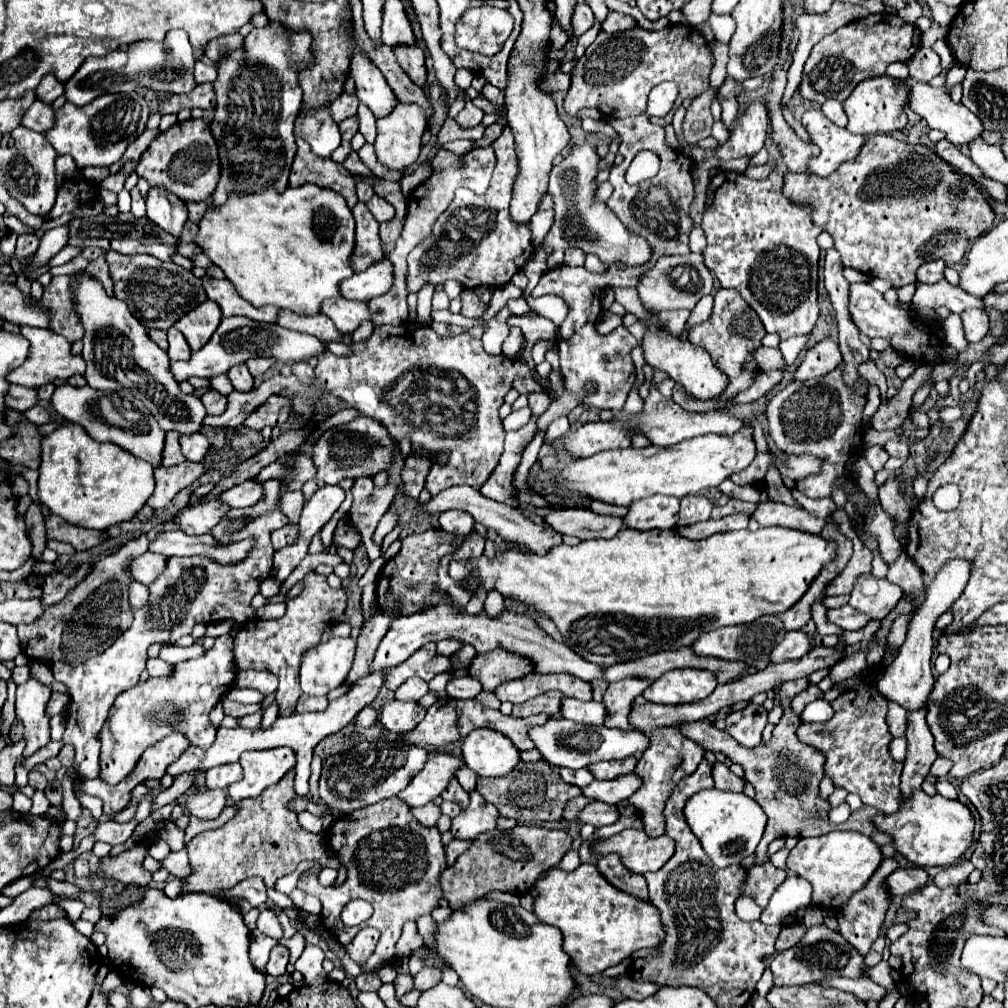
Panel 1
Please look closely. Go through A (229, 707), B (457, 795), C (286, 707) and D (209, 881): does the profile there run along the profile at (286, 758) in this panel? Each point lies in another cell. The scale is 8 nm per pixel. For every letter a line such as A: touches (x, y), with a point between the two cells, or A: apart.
A: apart
B: apart
C: apart
D: touches (264, 789)

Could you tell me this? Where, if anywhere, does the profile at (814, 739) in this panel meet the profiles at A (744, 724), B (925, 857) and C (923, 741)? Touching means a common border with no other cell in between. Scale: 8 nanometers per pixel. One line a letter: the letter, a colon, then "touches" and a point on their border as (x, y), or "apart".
A: apart
B: touches (891, 813)
C: touches (899, 782)

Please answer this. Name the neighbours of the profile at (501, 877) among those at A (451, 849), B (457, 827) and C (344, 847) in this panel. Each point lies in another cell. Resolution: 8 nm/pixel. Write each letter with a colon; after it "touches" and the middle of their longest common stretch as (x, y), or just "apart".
A: touches (460, 854)
B: touches (483, 832)
C: touches (440, 882)

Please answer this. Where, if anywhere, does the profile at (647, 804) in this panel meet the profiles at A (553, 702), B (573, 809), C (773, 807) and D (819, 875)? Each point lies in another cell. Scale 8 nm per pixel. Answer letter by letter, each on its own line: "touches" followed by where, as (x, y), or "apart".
A: apart
B: apart
C: touches (690, 738)
D: apart

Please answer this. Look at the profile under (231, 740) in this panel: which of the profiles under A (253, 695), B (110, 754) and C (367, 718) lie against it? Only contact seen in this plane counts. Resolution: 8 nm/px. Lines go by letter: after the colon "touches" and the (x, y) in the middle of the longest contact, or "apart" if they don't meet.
A: apart
B: touches (214, 739)
C: touches (361, 711)

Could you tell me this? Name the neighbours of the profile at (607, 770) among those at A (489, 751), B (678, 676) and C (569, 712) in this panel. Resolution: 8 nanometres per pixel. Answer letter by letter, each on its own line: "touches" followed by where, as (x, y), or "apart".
A: apart
B: apart
C: apart

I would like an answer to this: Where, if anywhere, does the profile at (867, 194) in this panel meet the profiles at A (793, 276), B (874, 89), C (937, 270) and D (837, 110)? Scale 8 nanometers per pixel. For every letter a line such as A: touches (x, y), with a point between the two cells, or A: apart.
A: touches (800, 203)
B: touches (877, 134)
C: touches (928, 261)
D: apart

